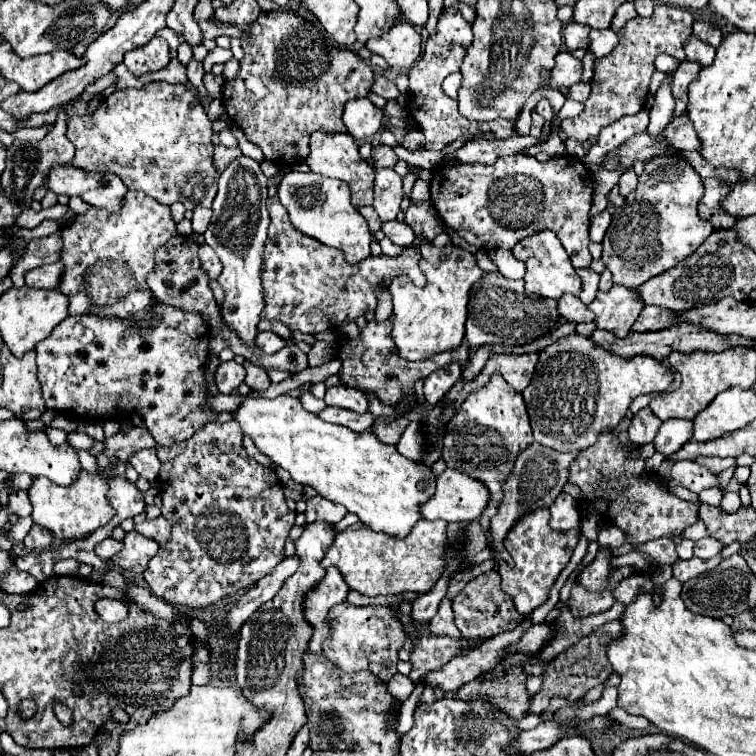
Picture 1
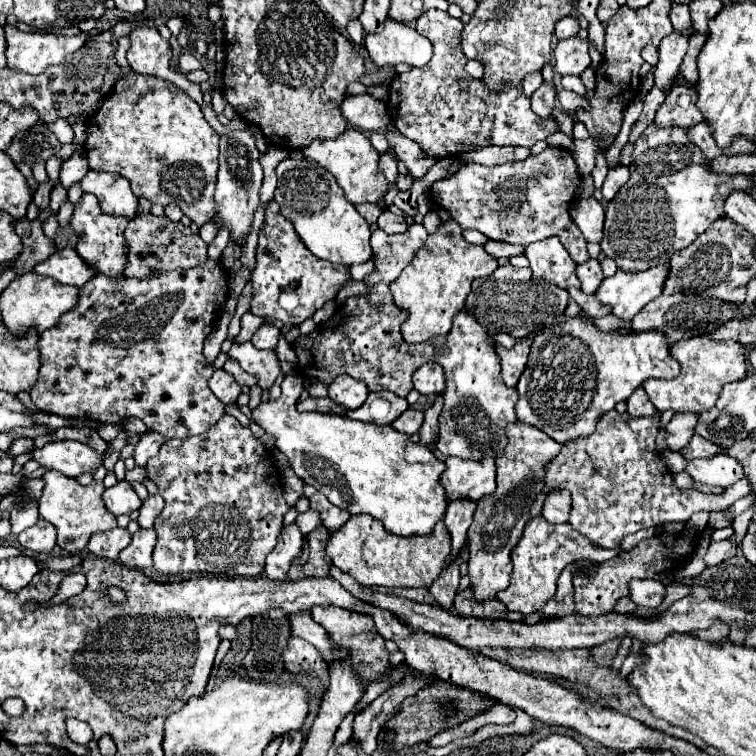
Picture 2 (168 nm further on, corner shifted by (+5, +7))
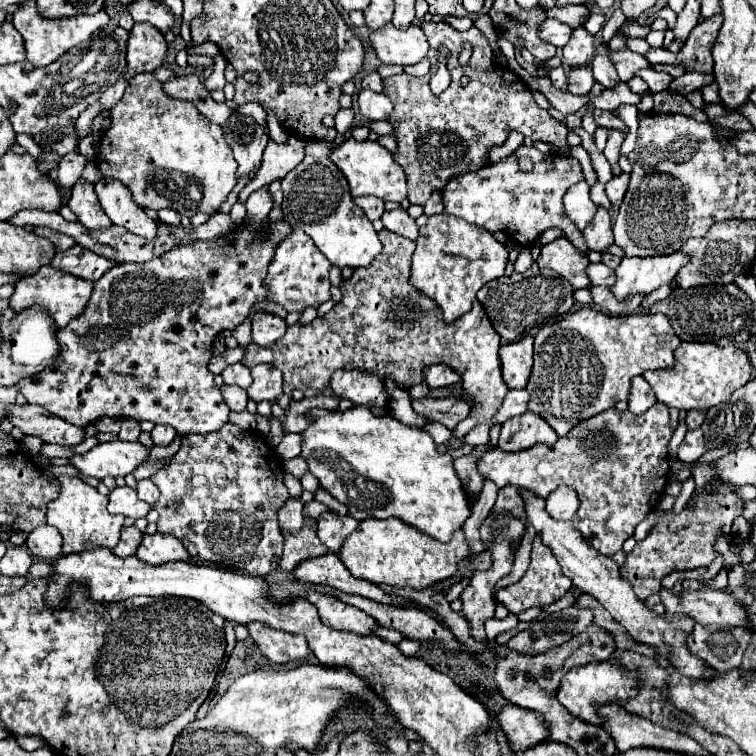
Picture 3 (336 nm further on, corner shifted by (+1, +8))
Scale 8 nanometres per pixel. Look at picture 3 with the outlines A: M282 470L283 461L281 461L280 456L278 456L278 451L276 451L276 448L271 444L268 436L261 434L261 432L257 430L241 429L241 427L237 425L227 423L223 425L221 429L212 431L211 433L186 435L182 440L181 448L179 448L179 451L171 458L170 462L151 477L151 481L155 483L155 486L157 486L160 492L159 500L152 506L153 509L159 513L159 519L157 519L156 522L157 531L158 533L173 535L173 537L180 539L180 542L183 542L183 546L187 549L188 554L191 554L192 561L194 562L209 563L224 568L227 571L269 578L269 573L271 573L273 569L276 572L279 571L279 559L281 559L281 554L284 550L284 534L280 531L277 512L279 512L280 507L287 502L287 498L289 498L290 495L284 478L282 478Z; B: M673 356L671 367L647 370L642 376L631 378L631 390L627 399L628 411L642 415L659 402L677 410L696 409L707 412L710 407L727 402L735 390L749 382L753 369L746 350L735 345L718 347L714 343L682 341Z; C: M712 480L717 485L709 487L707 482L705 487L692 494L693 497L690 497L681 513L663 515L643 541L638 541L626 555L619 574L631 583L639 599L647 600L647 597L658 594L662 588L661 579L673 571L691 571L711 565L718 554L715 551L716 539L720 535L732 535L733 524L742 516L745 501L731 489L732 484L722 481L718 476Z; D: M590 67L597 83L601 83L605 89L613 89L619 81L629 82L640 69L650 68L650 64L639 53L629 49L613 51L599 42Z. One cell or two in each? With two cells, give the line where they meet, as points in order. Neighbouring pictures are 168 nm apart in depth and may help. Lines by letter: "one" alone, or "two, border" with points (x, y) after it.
A: one
B: two, border (642, 375), (650, 388), (657, 401)
C: one
D: two, border (607, 46), (608, 59), (613, 64), (621, 81)

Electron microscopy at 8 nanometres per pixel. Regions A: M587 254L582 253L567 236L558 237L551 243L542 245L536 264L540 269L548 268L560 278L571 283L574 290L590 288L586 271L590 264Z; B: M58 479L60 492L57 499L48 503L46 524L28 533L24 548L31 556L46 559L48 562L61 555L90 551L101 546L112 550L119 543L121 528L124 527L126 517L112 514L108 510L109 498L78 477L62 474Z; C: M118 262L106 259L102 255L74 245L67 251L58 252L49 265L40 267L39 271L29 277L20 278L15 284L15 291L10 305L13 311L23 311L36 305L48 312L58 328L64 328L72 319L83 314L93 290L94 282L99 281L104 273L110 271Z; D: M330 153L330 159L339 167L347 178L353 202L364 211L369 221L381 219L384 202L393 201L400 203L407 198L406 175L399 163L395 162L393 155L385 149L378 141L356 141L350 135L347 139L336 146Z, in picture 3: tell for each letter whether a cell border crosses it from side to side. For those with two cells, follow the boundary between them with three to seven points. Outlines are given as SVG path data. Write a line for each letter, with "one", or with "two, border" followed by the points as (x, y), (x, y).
A: one
B: two, border (46, 524), (52, 525), (60, 534), (61, 554)
C: two, border (49, 264), (67, 273), (93, 282)
D: two, border (354, 198), (360, 195), (374, 195), (384, 201)

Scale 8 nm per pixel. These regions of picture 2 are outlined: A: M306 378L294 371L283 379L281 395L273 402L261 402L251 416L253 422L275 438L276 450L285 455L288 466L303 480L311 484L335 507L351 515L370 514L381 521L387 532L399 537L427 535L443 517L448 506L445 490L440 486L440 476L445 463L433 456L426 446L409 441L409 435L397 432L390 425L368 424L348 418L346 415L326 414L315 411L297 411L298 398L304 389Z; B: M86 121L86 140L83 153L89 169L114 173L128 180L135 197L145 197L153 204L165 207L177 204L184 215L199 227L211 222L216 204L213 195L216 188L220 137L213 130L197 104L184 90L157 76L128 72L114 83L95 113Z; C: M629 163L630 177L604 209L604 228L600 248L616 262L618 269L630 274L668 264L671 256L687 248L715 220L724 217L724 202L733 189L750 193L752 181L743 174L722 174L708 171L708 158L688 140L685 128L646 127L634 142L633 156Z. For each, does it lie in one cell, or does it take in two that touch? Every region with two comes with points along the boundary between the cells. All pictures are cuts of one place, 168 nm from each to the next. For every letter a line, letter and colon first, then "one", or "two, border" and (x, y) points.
A: one
B: one
C: one

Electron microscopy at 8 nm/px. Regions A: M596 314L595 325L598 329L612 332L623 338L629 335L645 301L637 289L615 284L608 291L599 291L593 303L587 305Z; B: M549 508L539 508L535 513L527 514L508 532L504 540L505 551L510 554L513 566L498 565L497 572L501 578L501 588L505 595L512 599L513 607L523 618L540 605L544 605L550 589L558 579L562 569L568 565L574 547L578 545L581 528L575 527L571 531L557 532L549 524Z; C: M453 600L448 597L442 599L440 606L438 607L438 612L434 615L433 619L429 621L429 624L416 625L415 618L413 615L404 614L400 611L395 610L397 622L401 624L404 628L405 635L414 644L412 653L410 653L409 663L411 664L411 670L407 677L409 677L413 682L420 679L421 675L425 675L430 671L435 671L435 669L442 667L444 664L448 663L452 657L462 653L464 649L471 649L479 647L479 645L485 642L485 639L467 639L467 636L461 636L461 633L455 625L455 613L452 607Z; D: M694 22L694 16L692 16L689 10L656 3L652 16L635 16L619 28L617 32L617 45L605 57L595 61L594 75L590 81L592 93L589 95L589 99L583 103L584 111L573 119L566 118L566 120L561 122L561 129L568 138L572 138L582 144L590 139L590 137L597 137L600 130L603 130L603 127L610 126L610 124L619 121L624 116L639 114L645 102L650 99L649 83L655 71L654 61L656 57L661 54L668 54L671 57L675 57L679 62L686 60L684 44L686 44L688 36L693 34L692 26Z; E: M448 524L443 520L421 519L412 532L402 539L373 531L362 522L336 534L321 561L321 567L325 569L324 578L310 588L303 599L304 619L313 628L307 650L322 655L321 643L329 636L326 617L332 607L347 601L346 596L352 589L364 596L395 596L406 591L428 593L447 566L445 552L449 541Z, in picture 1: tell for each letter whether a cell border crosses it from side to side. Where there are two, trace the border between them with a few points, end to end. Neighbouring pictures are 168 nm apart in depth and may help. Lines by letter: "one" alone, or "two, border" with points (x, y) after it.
A: one
B: one
C: two, border (429, 624), (430, 630), (435, 634), (446, 634), (454, 639), (460, 635)
D: one
E: two, border (325, 570), (330, 565), (333, 565), (351, 589)

